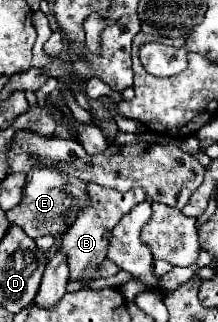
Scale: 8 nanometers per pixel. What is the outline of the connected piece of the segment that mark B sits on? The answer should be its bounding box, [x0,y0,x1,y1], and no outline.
[61,184,145,282]

